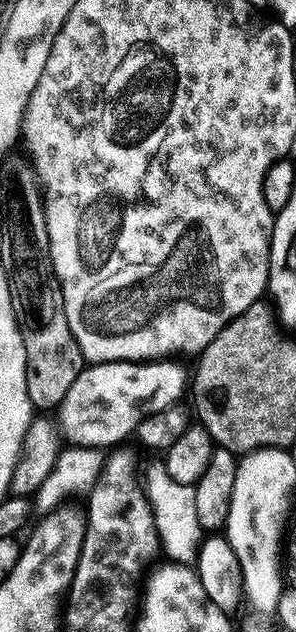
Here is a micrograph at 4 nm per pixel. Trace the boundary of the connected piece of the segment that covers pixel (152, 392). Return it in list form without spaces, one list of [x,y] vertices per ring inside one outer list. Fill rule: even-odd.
[[[174,359],[160,361],[99,361],[87,364],[76,375],[76,383],[72,383],[68,395],[64,395],[62,404],[56,410],[56,425],[61,436],[68,439],[71,446],[109,450],[123,444],[126,436],[133,434],[138,425],[146,417],[164,411],[170,405],[179,404],[183,400],[182,392],[188,389],[188,373],[178,366]]]

